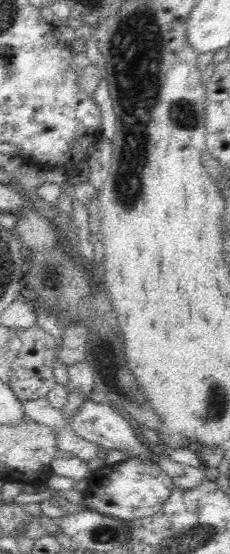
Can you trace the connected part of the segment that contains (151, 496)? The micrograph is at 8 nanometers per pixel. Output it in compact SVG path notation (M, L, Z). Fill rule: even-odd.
M128 458L112 465L106 464L92 470L86 482L88 487L84 491L84 508L125 522L158 513L175 489L171 477L148 458Z

